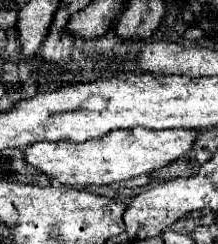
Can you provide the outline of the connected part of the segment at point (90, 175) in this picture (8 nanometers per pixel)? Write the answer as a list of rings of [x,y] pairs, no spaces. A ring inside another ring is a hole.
[[[131,128],[109,132],[99,140],[87,140],[83,144],[71,144],[69,140],[37,142],[25,148],[25,162],[39,168],[49,178],[57,178],[63,186],[85,188],[89,184],[113,184],[141,174],[157,172],[163,166],[169,166],[171,162],[185,158],[191,152],[197,136],[199,130],[153,132],[149,128]]]

